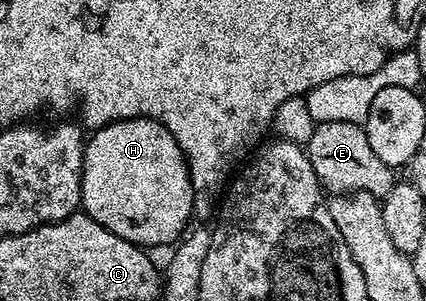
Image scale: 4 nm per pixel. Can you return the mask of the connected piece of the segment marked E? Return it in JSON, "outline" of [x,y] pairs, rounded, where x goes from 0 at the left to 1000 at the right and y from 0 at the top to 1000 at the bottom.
{"outline":[[[768,405],[744,412],[721,482],[725,535],[756,628],[782,645],[859,638],[883,658],[901,658],[927,608],[925,561],[913,558],[871,498],[862,445],[845,409]]]}

